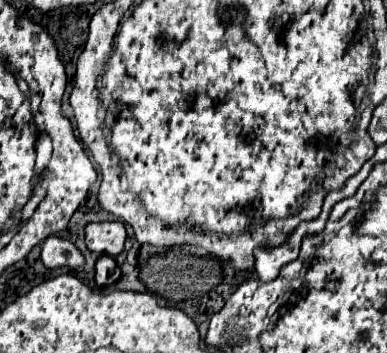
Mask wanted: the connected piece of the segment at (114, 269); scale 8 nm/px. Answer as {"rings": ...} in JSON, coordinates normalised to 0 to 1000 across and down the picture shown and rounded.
{"rings":[[[256,728],[251,751],[245,751],[245,796],[251,807],[292,807],[297,796],[307,796],[313,785],[313,762],[307,751],[297,745],[292,728]]]}

